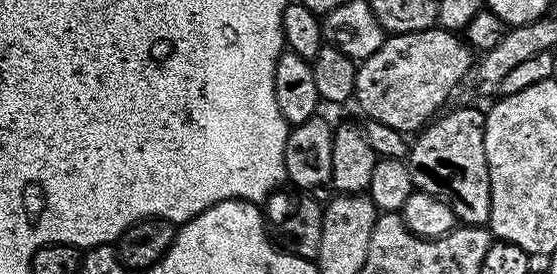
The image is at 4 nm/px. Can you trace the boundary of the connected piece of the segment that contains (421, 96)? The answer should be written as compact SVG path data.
M436 25L424 31L401 33L400 35L388 34L384 38L381 49L377 49L377 53L373 53L373 57L362 60L358 64L354 102L359 103L359 107L364 111L367 119L381 121L381 125L389 125L389 129L415 133L440 110L438 107L450 97L451 90L462 79L464 82L470 76L472 66L471 44L460 38L454 31L445 31Z

